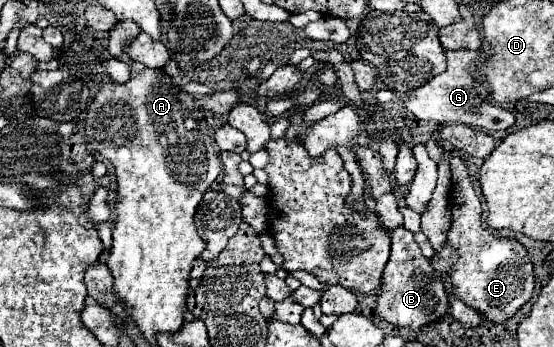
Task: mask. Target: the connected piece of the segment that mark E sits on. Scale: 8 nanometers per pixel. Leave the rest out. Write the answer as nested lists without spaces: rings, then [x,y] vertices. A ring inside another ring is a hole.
[[[460,157],[450,159],[450,169],[452,169],[452,193],[450,193],[450,211],[452,211],[452,227],[448,231],[448,245],[452,245],[458,253],[460,259],[454,265],[452,271],[452,281],[456,287],[456,295],[466,303],[472,305],[474,311],[486,315],[494,323],[502,323],[504,319],[512,317],[530,297],[534,291],[534,271],[532,271],[532,261],[528,251],[524,249],[522,243],[516,239],[508,237],[496,237],[492,231],[488,231],[482,225],[482,203],[474,191],[474,185],[470,181],[468,169]]]

